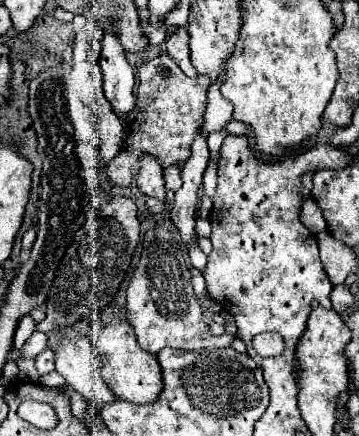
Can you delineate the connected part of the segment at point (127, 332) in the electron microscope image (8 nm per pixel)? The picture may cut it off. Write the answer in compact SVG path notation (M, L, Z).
M123 319L123 321L107 323L99 331L99 337L95 343L95 353L101 363L101 379L109 385L109 389L119 399L143 405L143 403L151 403L151 401L155 401L155 397L159 397L163 379L161 379L161 369L159 369L157 357L139 347L129 321Z

